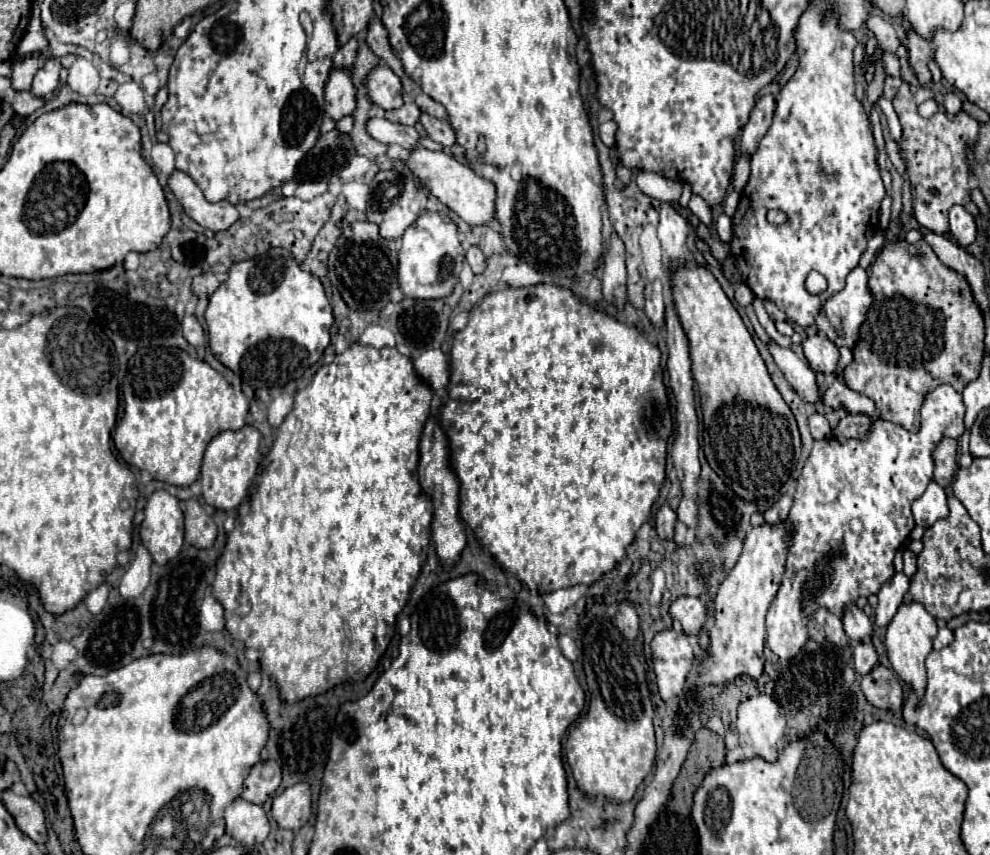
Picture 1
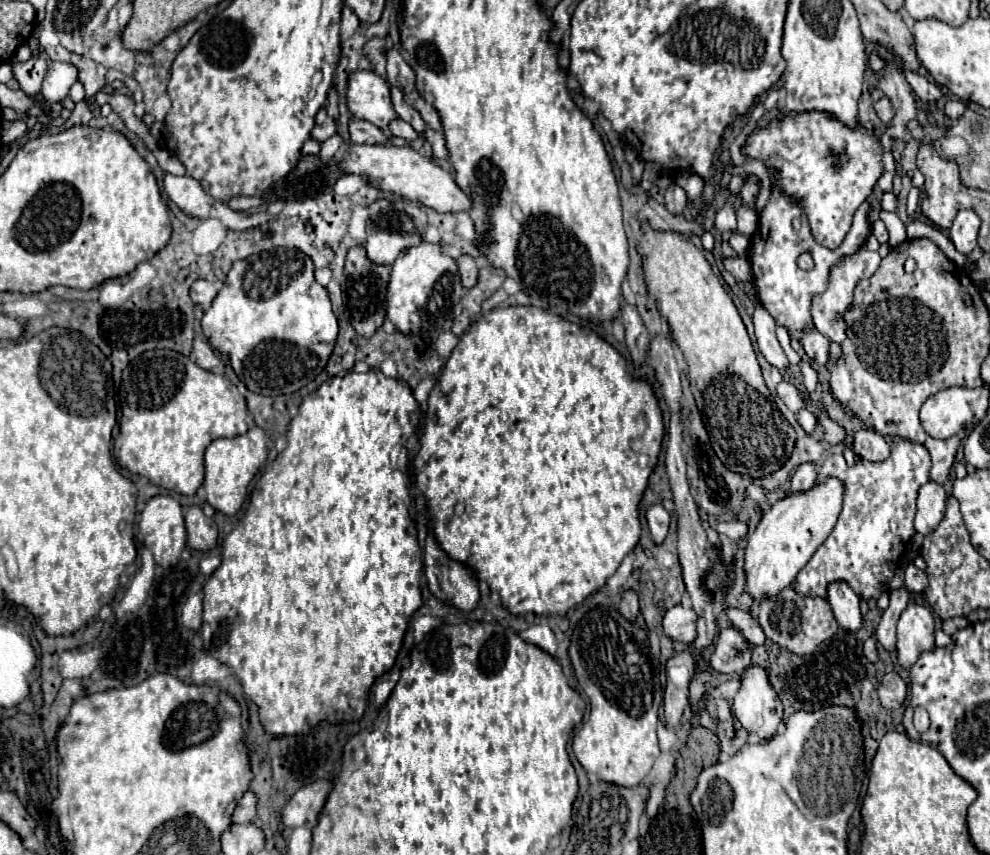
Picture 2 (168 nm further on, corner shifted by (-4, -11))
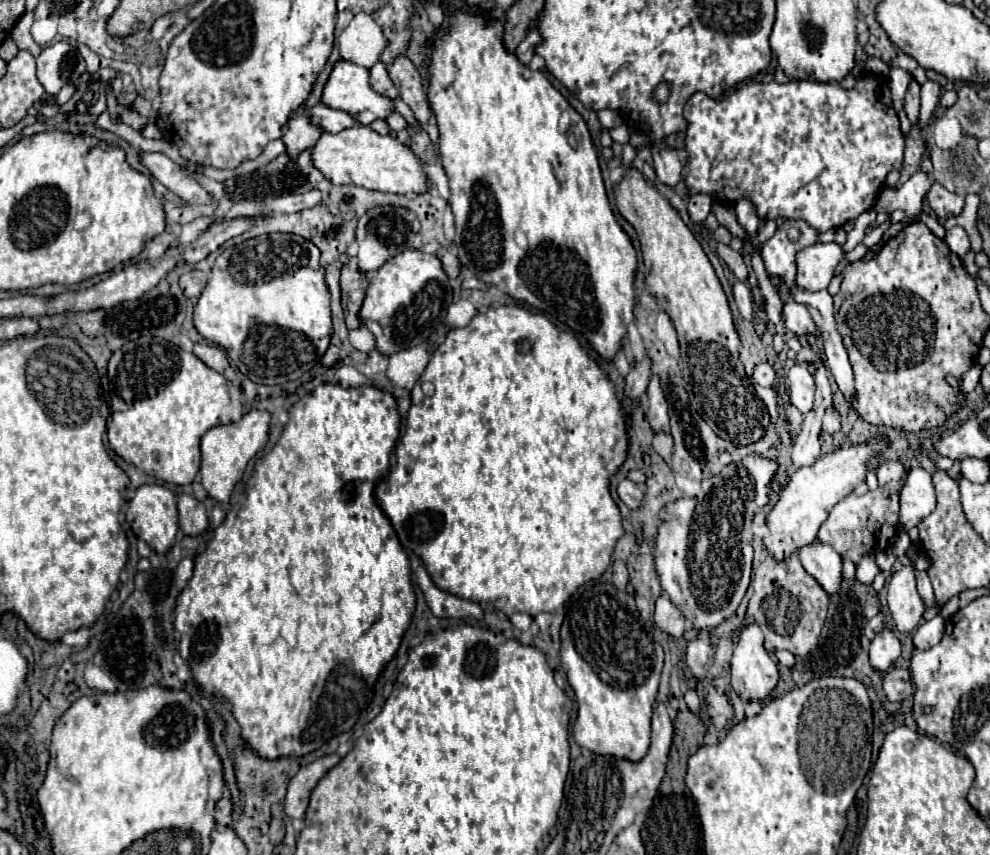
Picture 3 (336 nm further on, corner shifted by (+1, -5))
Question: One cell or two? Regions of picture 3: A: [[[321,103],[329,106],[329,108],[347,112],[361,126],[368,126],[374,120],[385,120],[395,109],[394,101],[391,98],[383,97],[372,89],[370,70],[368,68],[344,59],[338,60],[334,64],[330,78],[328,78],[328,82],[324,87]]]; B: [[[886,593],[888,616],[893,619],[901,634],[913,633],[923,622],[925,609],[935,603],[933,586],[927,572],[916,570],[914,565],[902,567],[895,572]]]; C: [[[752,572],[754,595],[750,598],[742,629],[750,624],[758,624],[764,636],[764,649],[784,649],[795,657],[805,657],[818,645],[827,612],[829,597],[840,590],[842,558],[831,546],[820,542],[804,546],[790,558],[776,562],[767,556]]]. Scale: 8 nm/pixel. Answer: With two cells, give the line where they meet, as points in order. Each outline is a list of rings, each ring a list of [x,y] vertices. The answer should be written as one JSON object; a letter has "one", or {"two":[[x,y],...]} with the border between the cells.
{"A":"one","B":{"two":[[914,568],[916,591],[927,606]]},"C":{"two":[[797,553],[803,568],[829,596]]}}

